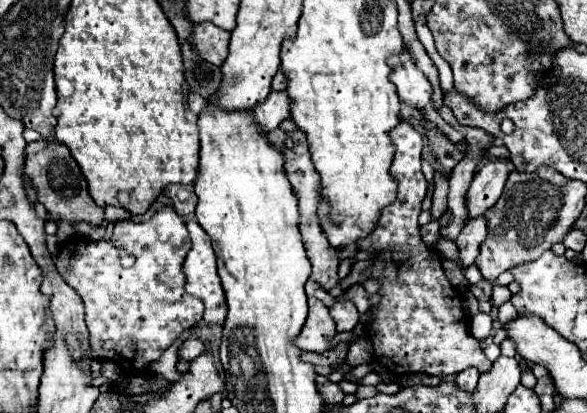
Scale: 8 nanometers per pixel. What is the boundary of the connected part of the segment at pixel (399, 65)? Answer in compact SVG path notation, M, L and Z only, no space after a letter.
M405 49L401 55L395 55L389 59L389 65L393 67L391 71L391 81L393 85L397 87L397 93L399 93L399 99L405 101L407 105L415 107L415 109L421 109L425 113L425 117L437 125L447 137L453 139L455 145L459 145L463 139L463 135L459 131L455 131L433 107L431 107L431 93L433 93L433 87L431 83L427 81L427 77L415 67L415 61L411 57L411 53Z

